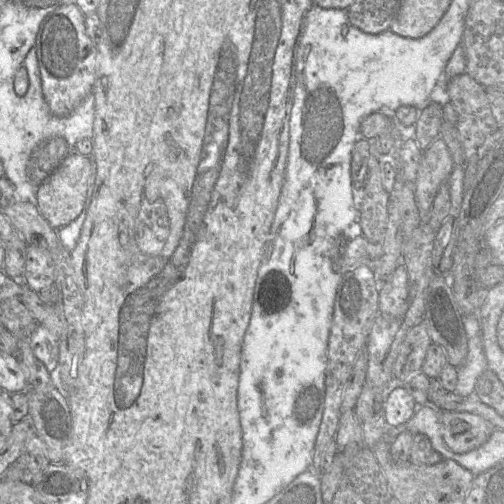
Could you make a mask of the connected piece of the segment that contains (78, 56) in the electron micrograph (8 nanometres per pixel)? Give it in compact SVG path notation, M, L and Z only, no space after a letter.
M68 4L49 13L41 22L35 47L45 101L53 115L68 116L92 93L97 68L97 48L86 33L79 7Z

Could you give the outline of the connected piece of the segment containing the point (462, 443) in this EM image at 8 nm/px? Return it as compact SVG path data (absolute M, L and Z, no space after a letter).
M442 411L440 423L443 441L457 454L478 448L495 429L483 417L469 412Z

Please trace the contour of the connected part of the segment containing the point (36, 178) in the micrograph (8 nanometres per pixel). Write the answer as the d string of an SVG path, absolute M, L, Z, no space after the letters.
M54 137L42 143L30 157L29 179L39 186L70 152L66 140L62 137Z

